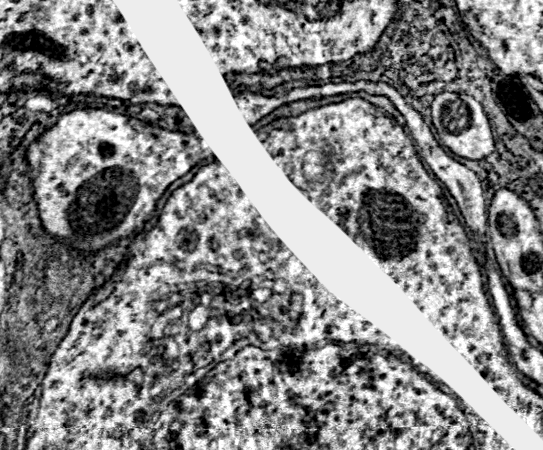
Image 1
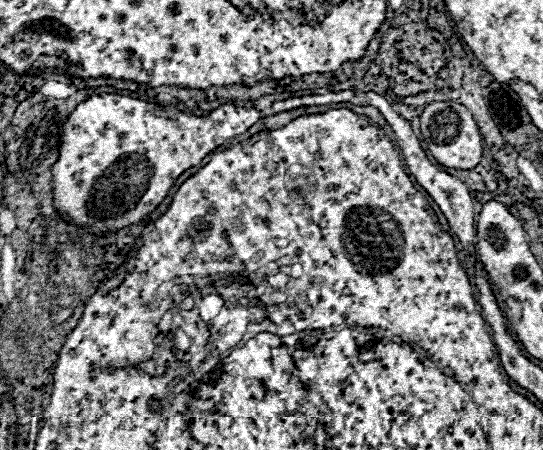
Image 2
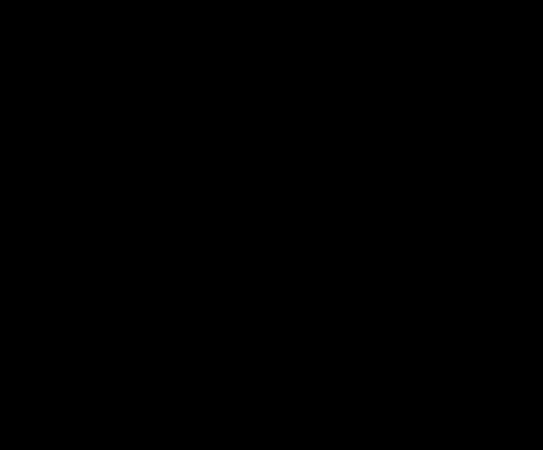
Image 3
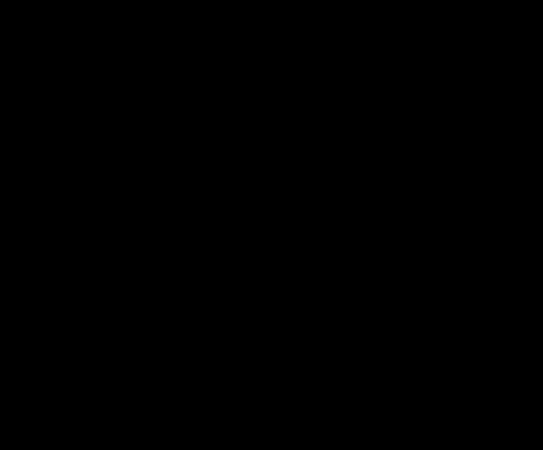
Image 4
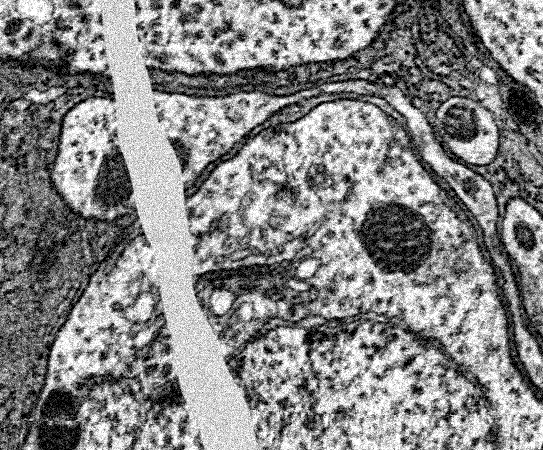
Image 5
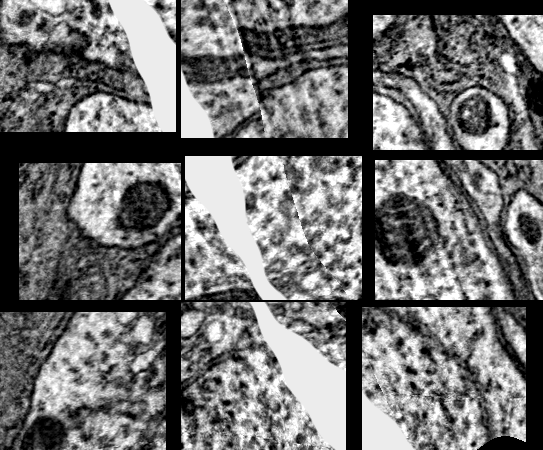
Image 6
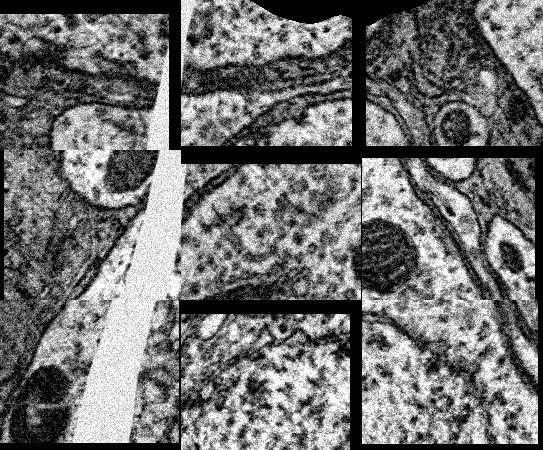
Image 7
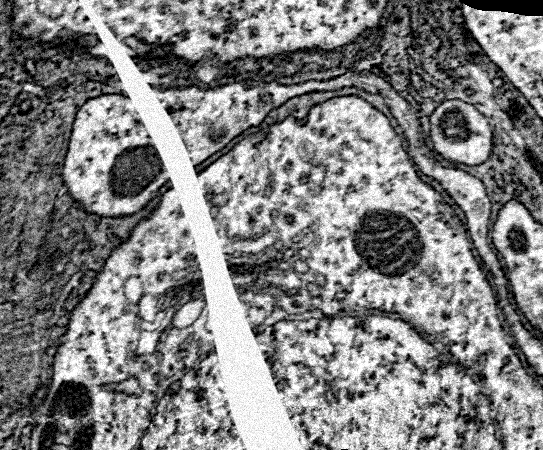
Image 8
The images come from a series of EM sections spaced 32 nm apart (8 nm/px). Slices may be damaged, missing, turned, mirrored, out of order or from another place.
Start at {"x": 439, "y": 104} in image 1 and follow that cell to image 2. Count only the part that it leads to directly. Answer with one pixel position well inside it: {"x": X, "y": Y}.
{"x": 451, "y": 133}

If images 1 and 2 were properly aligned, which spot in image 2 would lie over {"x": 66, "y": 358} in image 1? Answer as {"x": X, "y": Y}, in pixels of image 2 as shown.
{"x": 78, "y": 348}

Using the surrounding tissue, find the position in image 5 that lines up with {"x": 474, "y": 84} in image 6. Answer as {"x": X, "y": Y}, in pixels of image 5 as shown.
{"x": 456, "y": 95}

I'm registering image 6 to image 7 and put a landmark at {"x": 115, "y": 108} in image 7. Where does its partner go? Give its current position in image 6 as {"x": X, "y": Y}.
{"x": 125, "y": 100}

